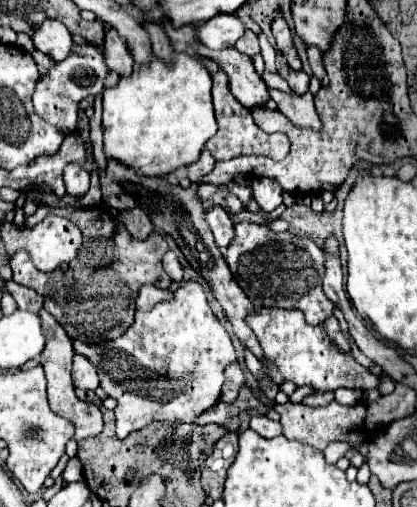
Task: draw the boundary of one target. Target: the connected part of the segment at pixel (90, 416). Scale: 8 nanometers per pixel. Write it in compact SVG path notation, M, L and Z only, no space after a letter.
M40 309L38 313L40 321L42 321L42 327L46 329L46 349L42 351L40 355L40 363L44 367L44 373L46 373L46 379L48 379L48 401L50 401L50 409L72 421L74 427L76 427L76 435L74 439L80 441L80 439L88 439L88 437L96 437L100 431L102 431L102 413L96 405L90 405L90 403L84 403L76 397L74 393L74 385L72 385L72 379L70 379L70 371L72 371L72 359L74 359L74 347L72 347L72 341L70 337L66 335L66 331L56 323L56 319L46 311L46 309Z

